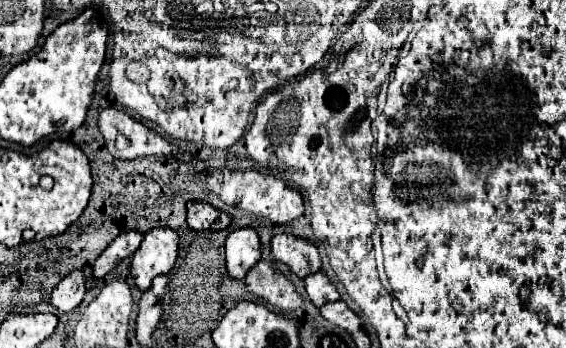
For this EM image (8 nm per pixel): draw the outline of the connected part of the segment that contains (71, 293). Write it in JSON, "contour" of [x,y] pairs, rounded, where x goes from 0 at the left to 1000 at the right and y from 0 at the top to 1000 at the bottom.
{"contour":[[[125,779],[94,836],[90,848],[90,871],[94,882],[101,882],[104,894],[125,894],[133,888],[147,853],[150,853],[150,784],[147,779]]]}

